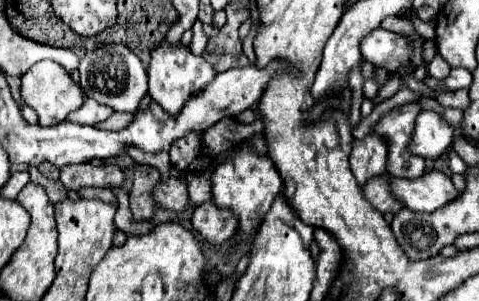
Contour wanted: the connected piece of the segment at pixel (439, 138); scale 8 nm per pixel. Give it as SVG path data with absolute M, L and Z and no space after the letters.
M421 110L415 122L415 130L409 142L409 152L421 158L439 158L453 140L453 128L431 110Z

